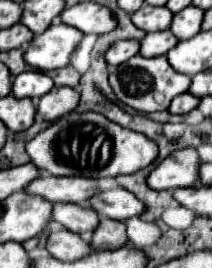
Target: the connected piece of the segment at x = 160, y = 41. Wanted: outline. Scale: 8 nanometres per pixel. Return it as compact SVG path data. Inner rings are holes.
M157 31L147 33L147 37L141 41L141 55L143 57L161 57L169 49L173 49L179 43L179 39L171 31Z

